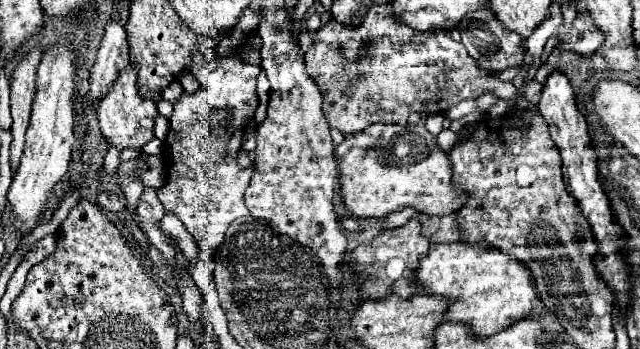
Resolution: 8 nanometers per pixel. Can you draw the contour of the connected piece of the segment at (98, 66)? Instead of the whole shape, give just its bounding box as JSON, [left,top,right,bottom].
[91,19,129,101]

